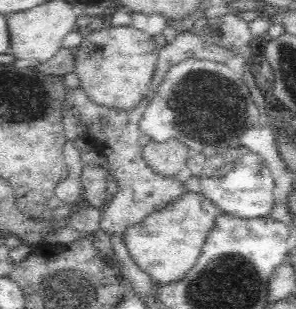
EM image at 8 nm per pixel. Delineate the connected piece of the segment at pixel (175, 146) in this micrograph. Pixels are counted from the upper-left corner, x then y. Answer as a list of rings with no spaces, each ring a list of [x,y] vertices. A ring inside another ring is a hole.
[[[173,136],[161,141],[149,138],[143,149],[149,167],[166,174],[185,172],[185,163],[191,154],[191,149]]]

